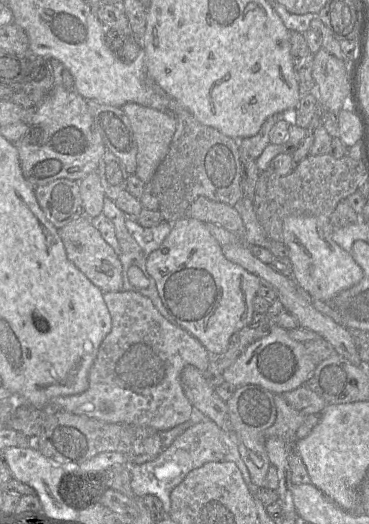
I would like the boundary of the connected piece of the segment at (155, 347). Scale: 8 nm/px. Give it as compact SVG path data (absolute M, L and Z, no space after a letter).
M121 290L105 292L103 297L111 315L112 328L102 341L90 369L89 386L81 394L53 398L47 410L84 415L106 423L150 427L159 432L189 421L193 406L183 392L180 375L187 365L205 373L210 353L197 338L163 317L146 296L136 291Z

